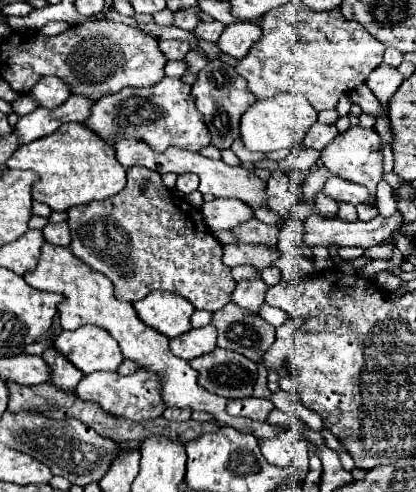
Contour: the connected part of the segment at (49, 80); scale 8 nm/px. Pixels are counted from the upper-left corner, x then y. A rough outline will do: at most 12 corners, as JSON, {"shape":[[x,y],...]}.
{"shape":[[43,77],[29,93],[39,107],[55,109],[69,97],[57,77]]}

